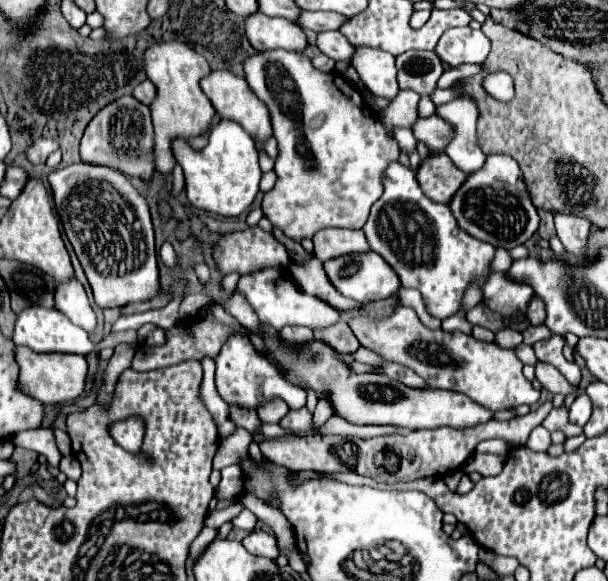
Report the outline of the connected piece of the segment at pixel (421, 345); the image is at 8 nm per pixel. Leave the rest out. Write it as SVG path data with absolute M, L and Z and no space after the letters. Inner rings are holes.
M395 308L391 316L375 320L357 316L349 320L349 326L361 346L381 354L391 362L411 368L433 388L461 392L491 412L517 408L521 404L531 406L539 400L539 392L521 372L523 362L515 356L515 350L499 348L495 342L477 342L471 334L463 332L449 334L441 328L429 330L427 326L419 324L419 318L415 312L411 312L411 308Z

